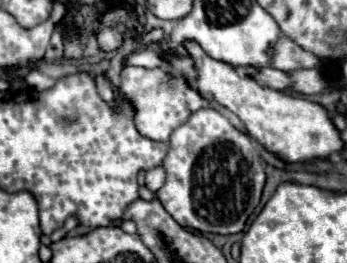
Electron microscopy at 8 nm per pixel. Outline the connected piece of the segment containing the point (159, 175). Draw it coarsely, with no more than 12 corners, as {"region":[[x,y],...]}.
{"region":[[162,166],[146,172],[146,188],[156,192],[164,184]]}

